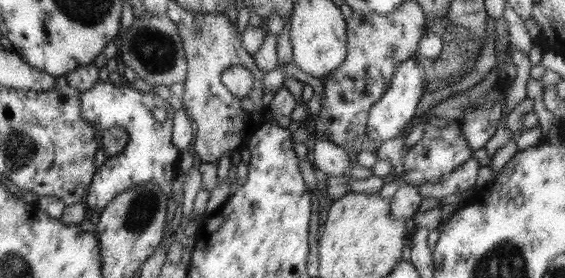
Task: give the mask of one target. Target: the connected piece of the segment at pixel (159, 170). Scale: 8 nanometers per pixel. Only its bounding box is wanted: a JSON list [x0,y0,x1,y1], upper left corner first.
[80,80,181,214]

